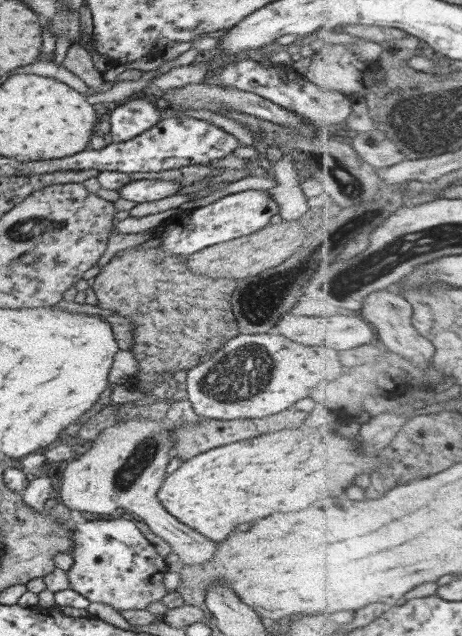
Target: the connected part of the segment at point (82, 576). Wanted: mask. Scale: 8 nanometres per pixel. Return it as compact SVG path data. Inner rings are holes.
M134 519L86 520L74 527L74 548L71 551L74 563L67 569L66 575L70 587L90 603L104 603L115 610L146 610L154 603L160 602L167 595L164 586L164 573L167 563L150 541L136 527Z

